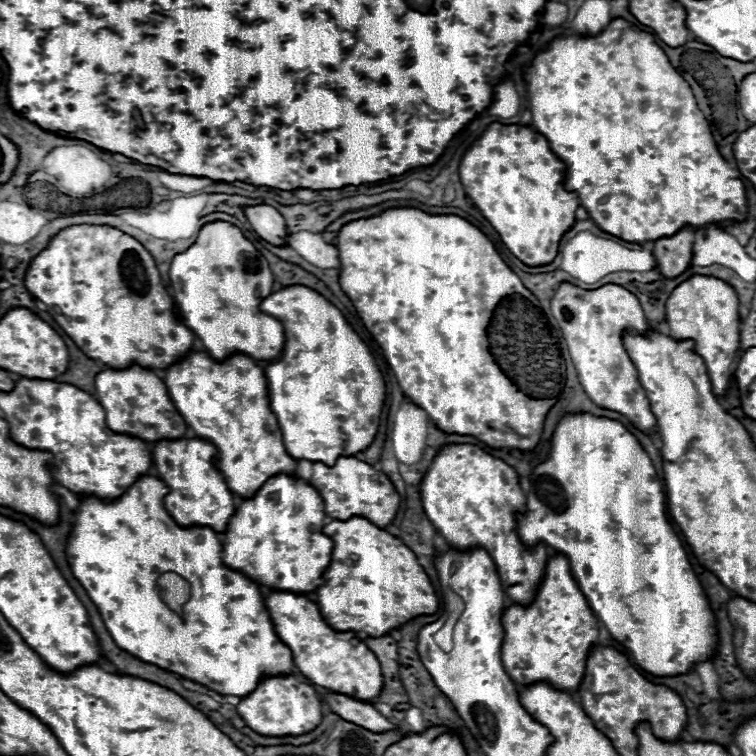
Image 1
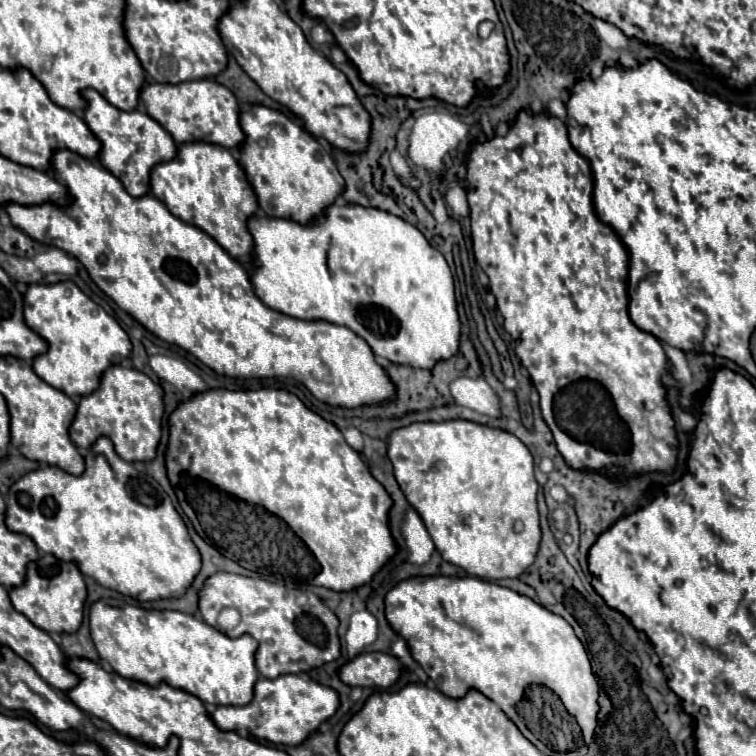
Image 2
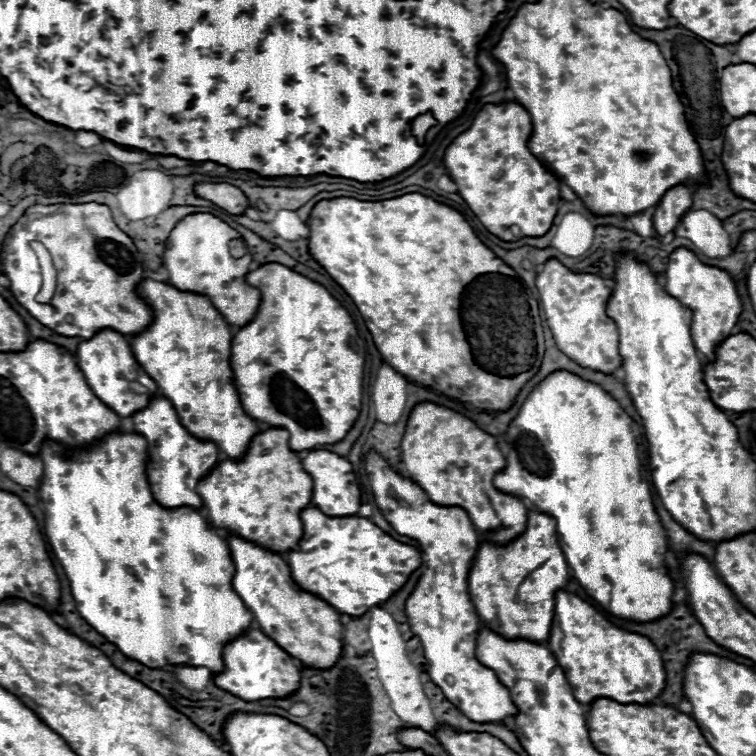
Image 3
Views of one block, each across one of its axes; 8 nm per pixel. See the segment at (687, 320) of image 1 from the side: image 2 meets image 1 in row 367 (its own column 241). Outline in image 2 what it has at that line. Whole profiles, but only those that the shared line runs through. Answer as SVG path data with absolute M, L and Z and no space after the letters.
M282 674L278 678L258 678L254 698L246 706L216 706L210 714L214 724L224 732L238 732L242 736L268 740L272 744L300 744L338 708L338 694L314 680L304 680L296 674Z

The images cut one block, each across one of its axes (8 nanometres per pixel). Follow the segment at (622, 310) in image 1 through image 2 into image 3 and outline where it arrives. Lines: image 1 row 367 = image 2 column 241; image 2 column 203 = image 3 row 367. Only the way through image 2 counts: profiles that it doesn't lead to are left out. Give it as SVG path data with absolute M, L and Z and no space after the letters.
M550 258L542 272L536 274L536 288L548 328L558 348L580 366L612 374L622 364L622 358L618 354L616 322L606 316L610 288L604 284L604 280L594 274L576 274L556 258Z

